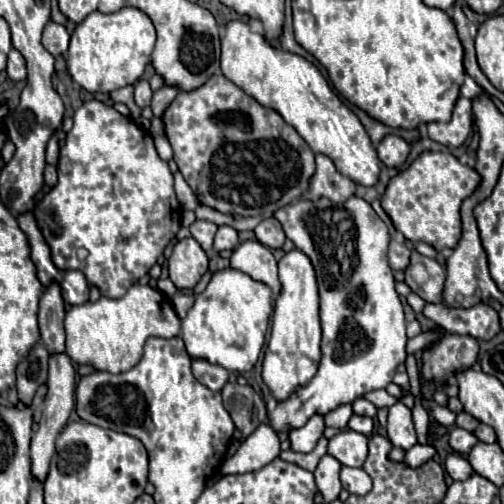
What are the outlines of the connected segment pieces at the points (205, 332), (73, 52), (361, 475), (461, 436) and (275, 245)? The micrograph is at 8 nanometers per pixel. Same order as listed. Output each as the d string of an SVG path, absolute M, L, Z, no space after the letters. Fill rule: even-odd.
M232 267L216 271L206 291L196 297L192 309L182 321L182 339L186 343L188 355L222 365L228 371L250 371L264 347L268 321L274 311L272 303L272 291L266 283L254 281L250 275ZM234 343L244 347L238 349Z
M124 7L116 13L90 13L80 25L76 25L70 37L70 49L66 57L72 79L90 93L110 93L114 89L134 85L146 65L156 43L156 29L150 17L134 7Z
M342 467L340 469L340 479L342 479L342 487L348 493L356 493L356 495L366 495L372 489L372 479L364 469L358 467Z
M454 427L452 433L450 433L450 447L462 455L468 455L470 449L478 443L476 435L466 431L466 429L460 429L460 427Z
M264 219L256 229L254 229L256 237L260 243L264 243L266 247L272 247L272 249L282 249L284 241L286 241L286 233L284 229L280 227L280 223L276 219Z

